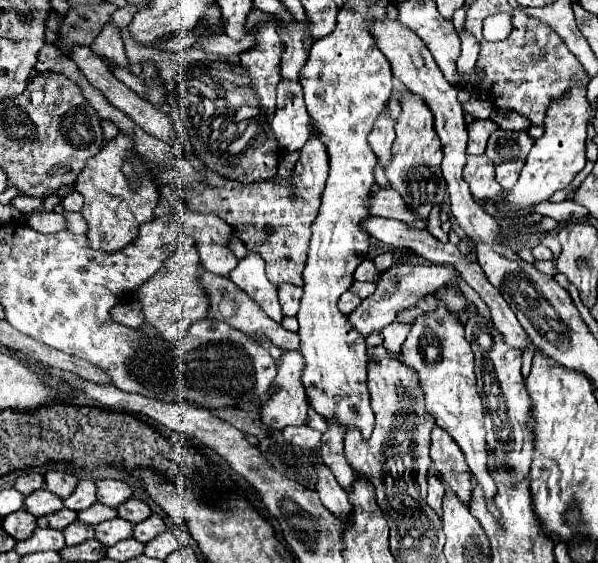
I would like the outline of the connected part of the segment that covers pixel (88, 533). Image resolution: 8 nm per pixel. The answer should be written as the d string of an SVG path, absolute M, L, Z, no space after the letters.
M80 521L70 523L68 527L64 527L64 537L66 537L66 545L80 545L88 539L94 539L94 527L92 525L84 525Z

